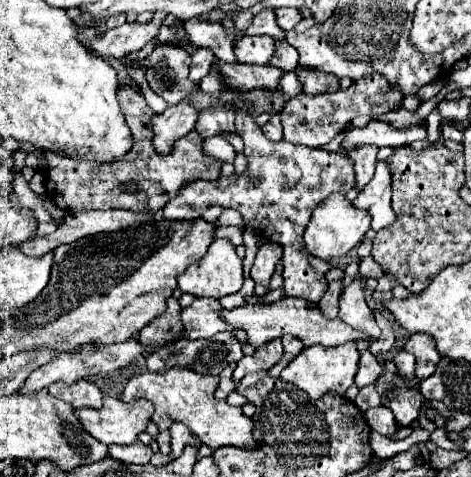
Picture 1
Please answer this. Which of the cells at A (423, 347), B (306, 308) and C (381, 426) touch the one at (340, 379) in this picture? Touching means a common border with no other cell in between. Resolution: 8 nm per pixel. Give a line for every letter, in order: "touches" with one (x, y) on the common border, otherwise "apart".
A: apart
B: touches (330, 346)
C: apart

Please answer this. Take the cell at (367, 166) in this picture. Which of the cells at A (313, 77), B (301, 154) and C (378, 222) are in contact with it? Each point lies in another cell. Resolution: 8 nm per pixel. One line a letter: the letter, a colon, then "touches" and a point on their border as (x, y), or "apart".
A: apart
B: touches (352, 166)
C: touches (370, 179)

